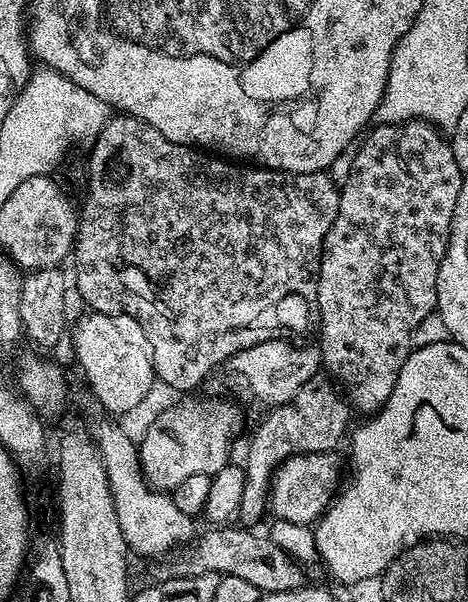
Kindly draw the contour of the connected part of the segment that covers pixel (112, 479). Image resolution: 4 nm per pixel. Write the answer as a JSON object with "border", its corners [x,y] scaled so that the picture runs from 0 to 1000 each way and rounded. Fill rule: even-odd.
{"border":[[[199,658],[186,659],[182,706],[209,744],[209,756],[218,759],[239,817],[239,837],[248,837],[248,864],[256,864],[256,884],[265,884],[271,915],[286,919],[288,914],[316,927],[329,927],[335,920],[361,922],[417,892],[417,862],[385,850],[361,819],[329,814],[321,807],[295,767],[288,729],[284,734],[241,699],[250,701]]]}

